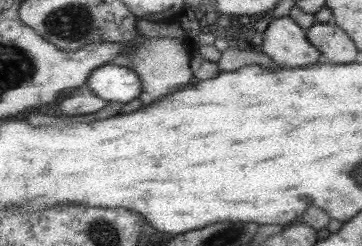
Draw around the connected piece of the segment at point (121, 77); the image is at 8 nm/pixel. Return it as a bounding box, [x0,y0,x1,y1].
[85,63,142,102]

